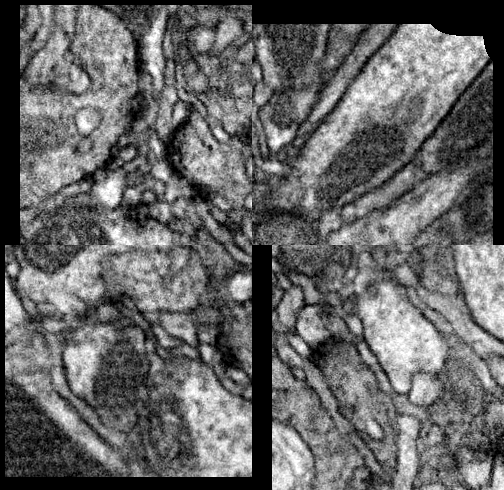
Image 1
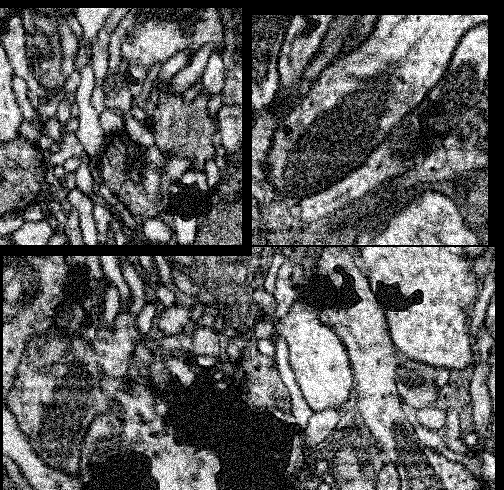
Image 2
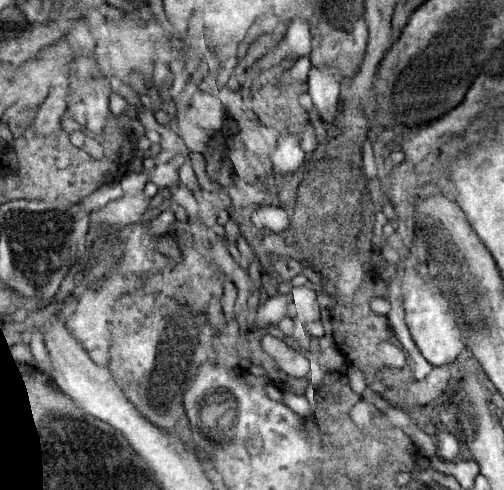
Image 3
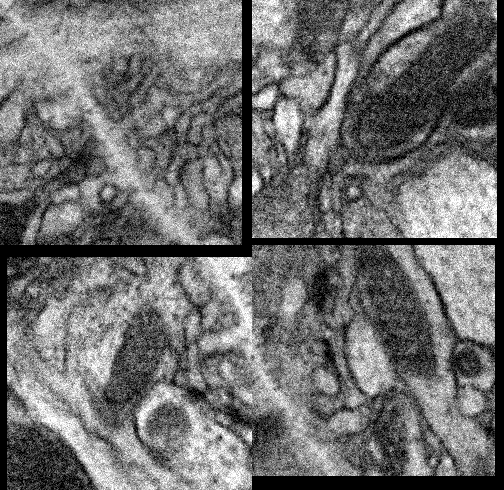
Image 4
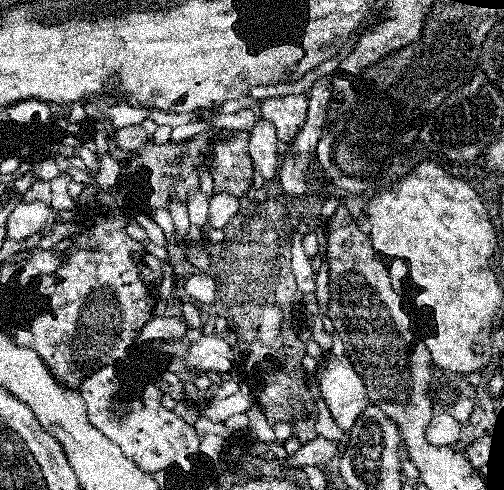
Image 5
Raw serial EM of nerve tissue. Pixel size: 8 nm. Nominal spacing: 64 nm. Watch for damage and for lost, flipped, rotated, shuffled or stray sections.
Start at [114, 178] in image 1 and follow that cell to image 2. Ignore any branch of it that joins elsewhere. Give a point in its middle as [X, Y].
[32, 238]

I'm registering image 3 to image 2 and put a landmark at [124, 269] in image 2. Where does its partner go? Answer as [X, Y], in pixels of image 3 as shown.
[224, 262]

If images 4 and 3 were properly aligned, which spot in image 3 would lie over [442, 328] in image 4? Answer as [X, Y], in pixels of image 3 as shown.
[501, 291]

